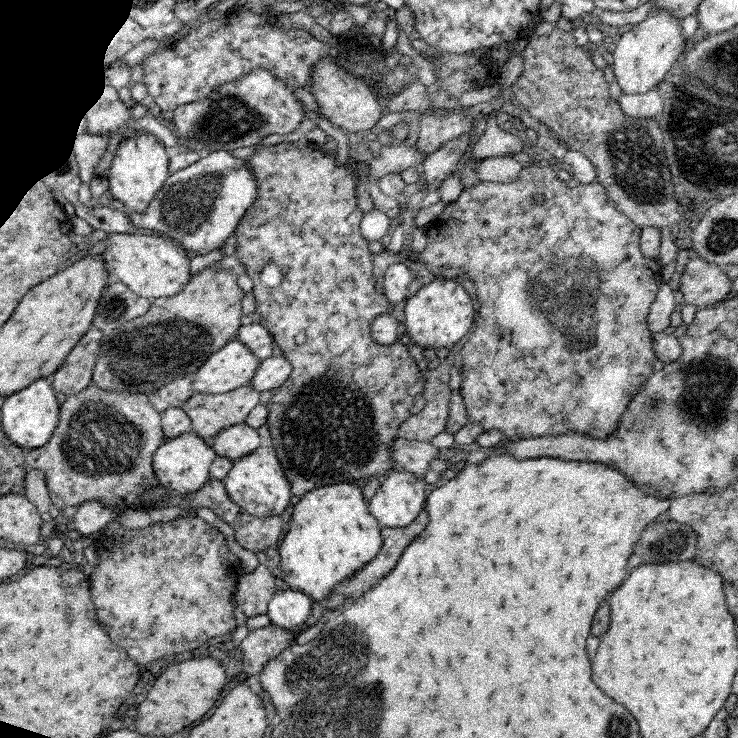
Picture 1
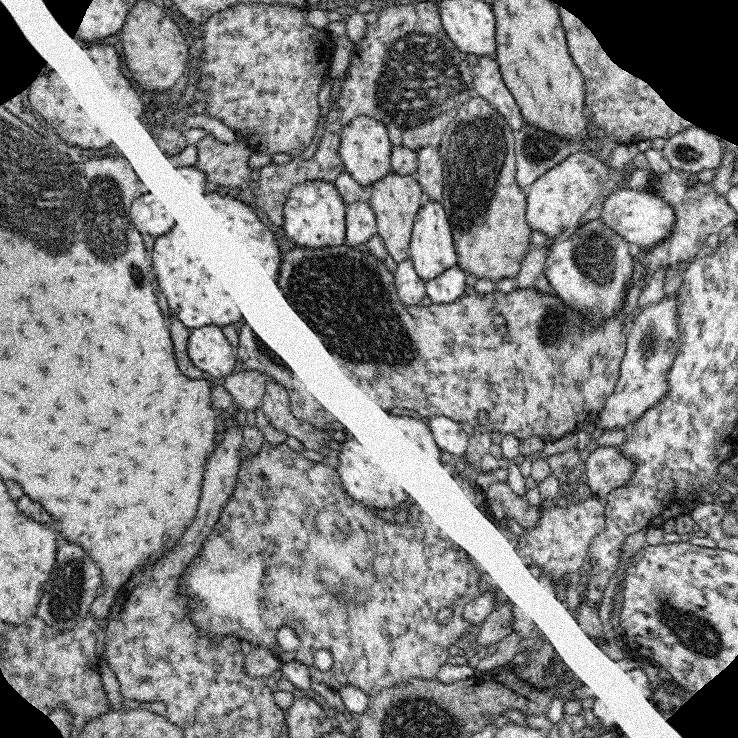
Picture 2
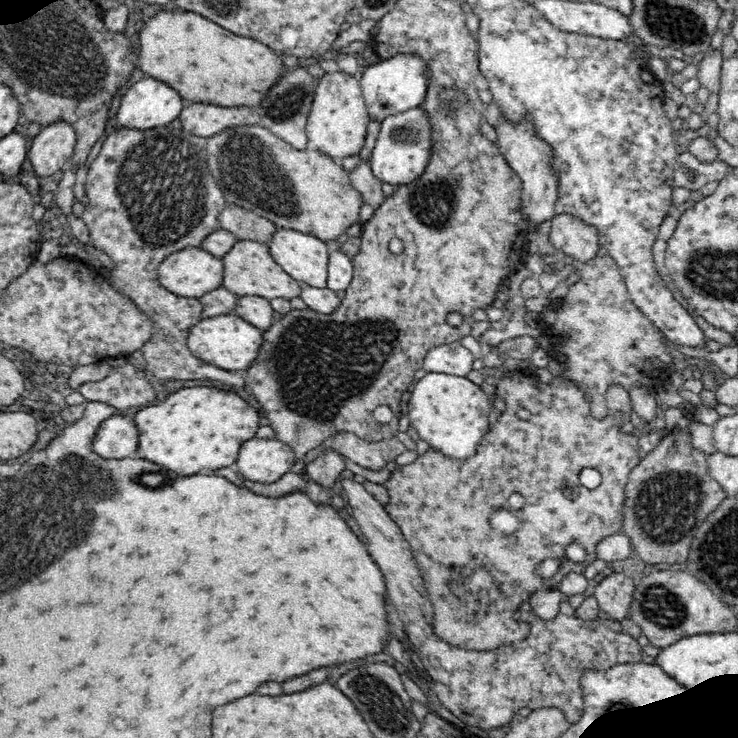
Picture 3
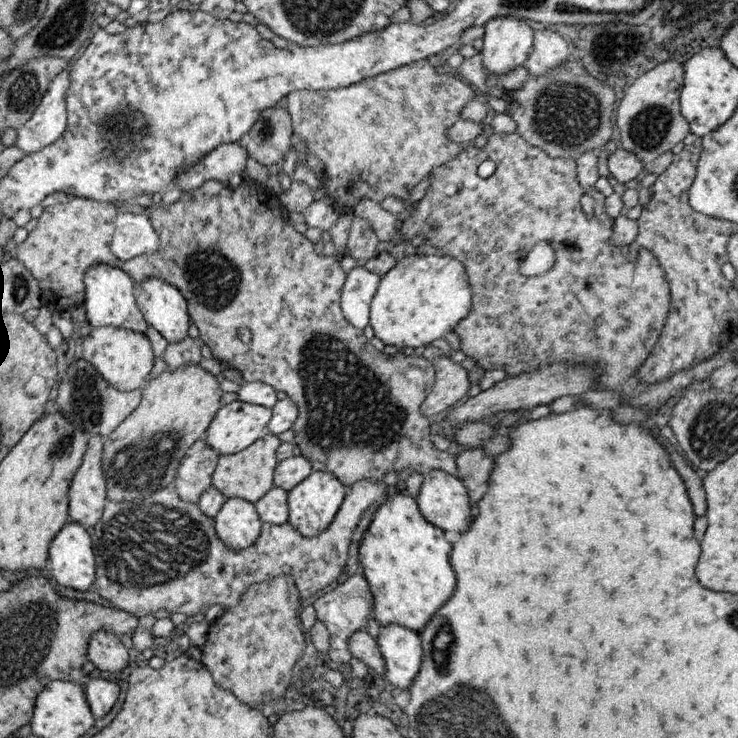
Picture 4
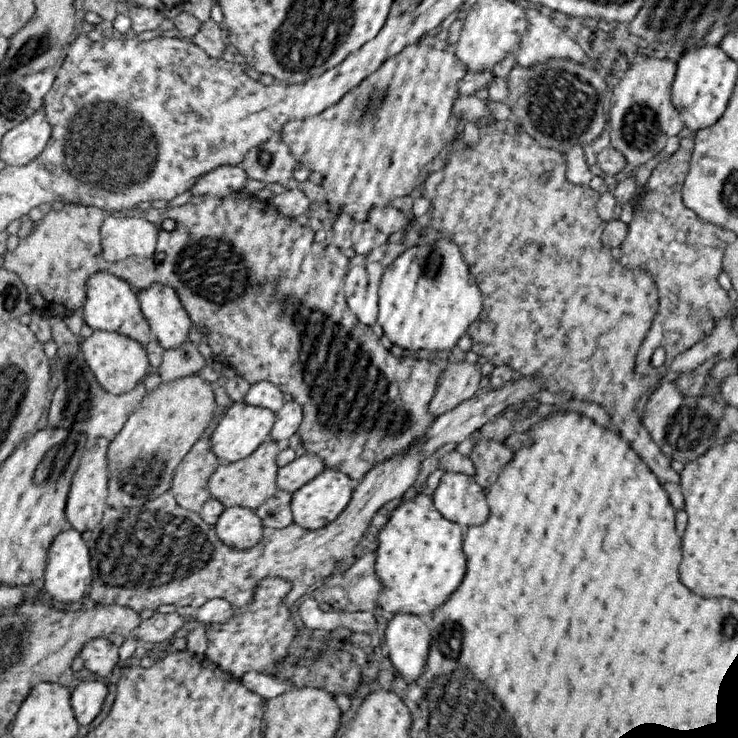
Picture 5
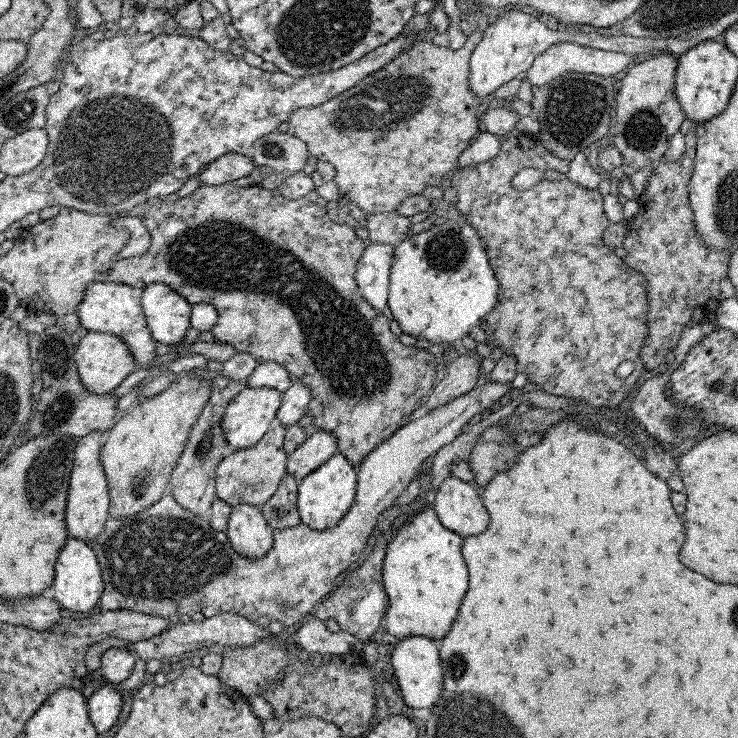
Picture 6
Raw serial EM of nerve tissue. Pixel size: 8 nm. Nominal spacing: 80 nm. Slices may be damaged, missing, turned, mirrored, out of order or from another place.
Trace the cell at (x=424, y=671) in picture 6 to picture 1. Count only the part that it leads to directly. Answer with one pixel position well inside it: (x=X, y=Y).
(x=287, y=608)

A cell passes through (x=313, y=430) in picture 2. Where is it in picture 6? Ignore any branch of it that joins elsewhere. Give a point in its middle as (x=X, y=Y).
(x=459, y=377)

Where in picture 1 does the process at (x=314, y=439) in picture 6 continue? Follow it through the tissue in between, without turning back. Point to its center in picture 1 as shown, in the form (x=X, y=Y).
(x=230, y=444)

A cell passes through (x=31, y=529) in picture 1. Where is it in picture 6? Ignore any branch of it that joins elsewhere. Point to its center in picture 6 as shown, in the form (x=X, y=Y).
(x=118, y=664)

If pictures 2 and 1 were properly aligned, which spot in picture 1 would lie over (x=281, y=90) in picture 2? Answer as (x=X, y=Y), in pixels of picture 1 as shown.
(x=175, y=567)

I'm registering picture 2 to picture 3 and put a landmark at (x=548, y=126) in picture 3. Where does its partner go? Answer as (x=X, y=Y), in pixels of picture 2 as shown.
(x=665, y=376)

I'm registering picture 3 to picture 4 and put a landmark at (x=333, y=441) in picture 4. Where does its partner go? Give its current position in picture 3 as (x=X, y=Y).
(x=299, y=353)

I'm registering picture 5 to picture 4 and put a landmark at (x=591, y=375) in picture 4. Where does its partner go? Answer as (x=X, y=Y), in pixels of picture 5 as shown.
(x=583, y=375)

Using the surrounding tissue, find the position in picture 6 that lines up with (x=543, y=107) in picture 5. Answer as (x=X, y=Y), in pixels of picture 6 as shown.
(x=554, y=113)

